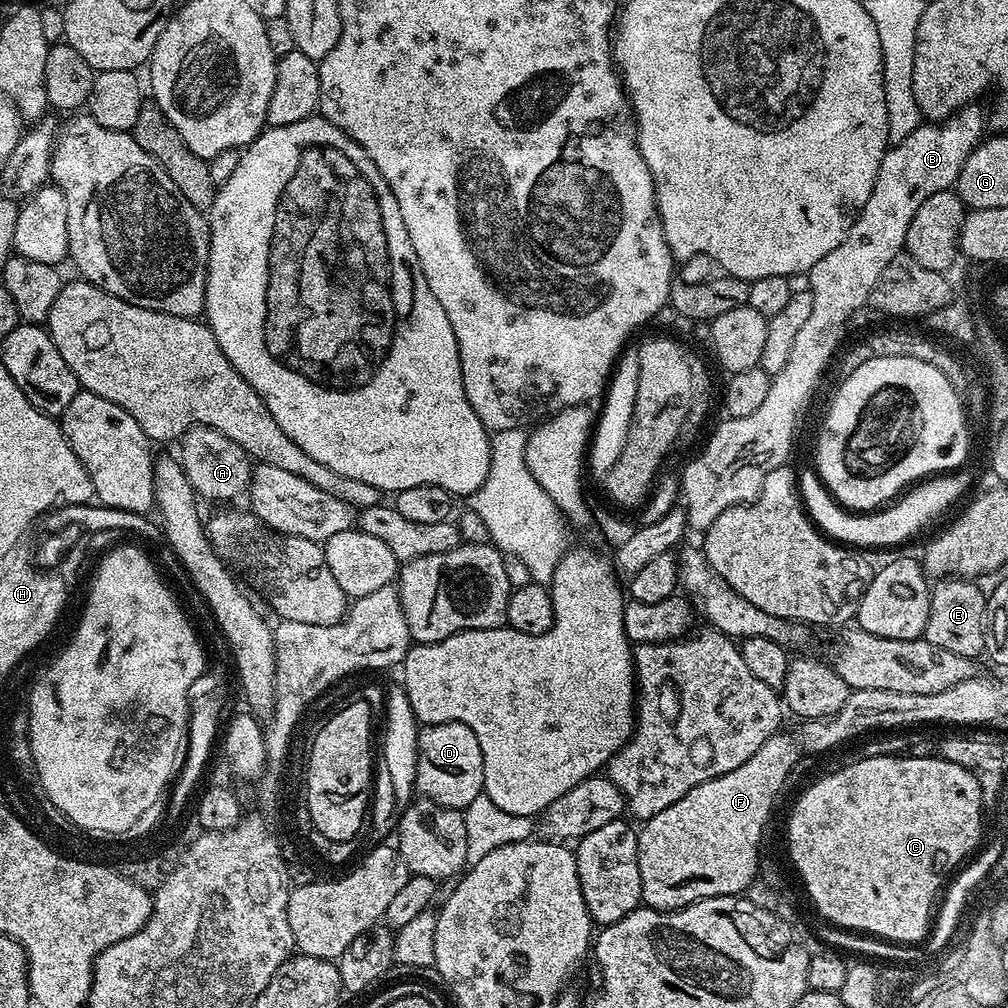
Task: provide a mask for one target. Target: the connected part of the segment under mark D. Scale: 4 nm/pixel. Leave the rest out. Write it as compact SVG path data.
M463 722L426 724L417 734L417 774L415 791L425 800L432 800L444 808L470 806L470 802L484 791L484 763L482 746L474 738L474 730Z

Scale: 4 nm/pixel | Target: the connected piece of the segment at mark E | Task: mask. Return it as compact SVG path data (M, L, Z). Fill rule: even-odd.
M940 578L931 585L930 618L923 639L954 654L979 657L988 643L988 596L968 578Z

